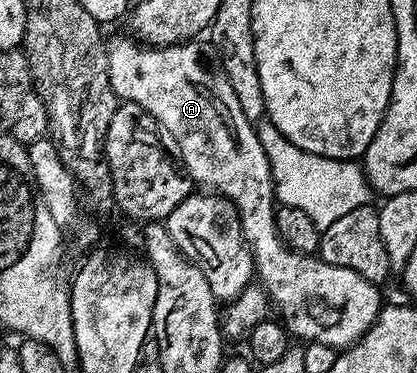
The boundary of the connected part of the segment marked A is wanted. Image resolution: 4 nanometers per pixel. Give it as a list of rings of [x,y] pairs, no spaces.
[[[134,39],[110,41],[107,49],[107,57],[109,58],[109,78],[111,85],[115,91],[115,95],[120,101],[136,104],[145,110],[149,110],[149,114],[153,114],[153,118],[157,118],[157,122],[163,127],[164,133],[169,137],[172,145],[177,149],[177,154],[183,160],[183,166],[187,170],[188,176],[196,185],[204,184],[204,189],[210,190],[212,193],[225,197],[235,205],[235,209],[239,212],[239,221],[243,227],[243,237],[246,238],[251,250],[251,259],[255,262],[255,276],[267,299],[272,305],[279,307],[278,315],[281,317],[282,323],[285,325],[288,333],[292,337],[300,336],[303,342],[325,342],[325,346],[342,350],[351,347],[357,343],[362,336],[367,333],[373,326],[373,322],[379,316],[381,301],[379,301],[380,289],[376,285],[370,284],[365,278],[361,278],[361,274],[357,274],[353,270],[349,270],[345,266],[333,266],[319,259],[318,255],[302,256],[300,252],[292,252],[291,249],[283,245],[283,240],[277,234],[277,226],[275,225],[275,209],[277,201],[275,198],[275,184],[271,180],[271,167],[269,166],[269,158],[265,154],[265,150],[261,146],[261,142],[255,133],[255,124],[245,118],[245,114],[241,114],[241,102],[237,102],[237,94],[233,94],[233,86],[229,86],[229,78],[223,73],[215,59],[215,48],[210,42],[184,42],[181,44],[169,44],[166,48],[156,48],[154,46],[144,46],[142,43],[136,42]]]

